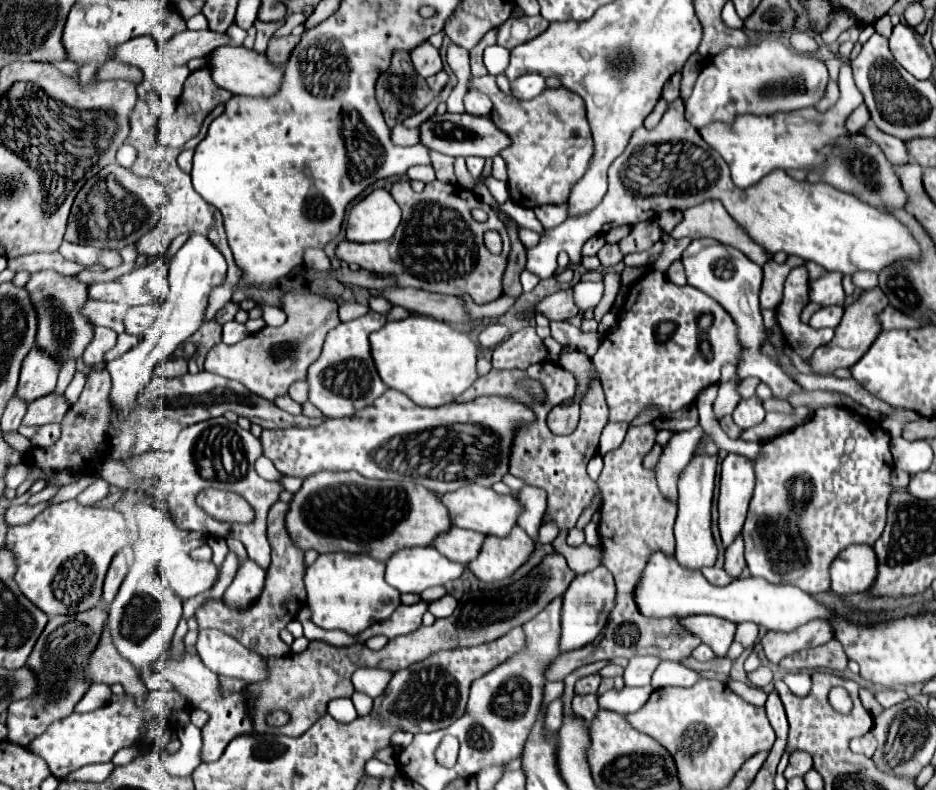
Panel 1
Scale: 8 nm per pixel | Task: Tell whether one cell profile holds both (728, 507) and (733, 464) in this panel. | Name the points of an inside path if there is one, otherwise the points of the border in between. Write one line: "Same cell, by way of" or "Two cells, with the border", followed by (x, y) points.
Same cell, by way of (731, 484)

